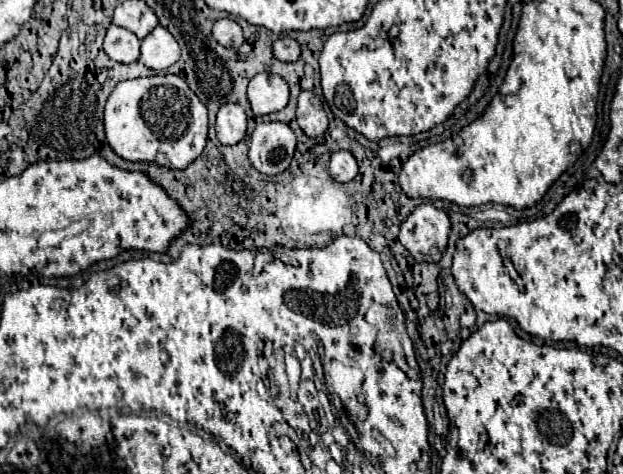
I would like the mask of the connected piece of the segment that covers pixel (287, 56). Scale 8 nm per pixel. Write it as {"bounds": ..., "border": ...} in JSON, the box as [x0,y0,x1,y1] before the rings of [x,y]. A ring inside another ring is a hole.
{"bounds":[273,38,301,62],"border":[[[281,38],[273,42],[273,56],[281,62],[295,62],[301,56],[301,46],[293,38]]]}

